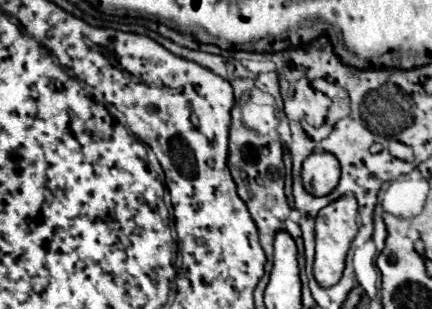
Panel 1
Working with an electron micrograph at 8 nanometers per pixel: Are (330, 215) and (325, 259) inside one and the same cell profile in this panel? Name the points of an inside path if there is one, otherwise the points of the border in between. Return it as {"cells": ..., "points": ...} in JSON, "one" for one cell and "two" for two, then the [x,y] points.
{"cells":"one","points":[[341,247]]}

